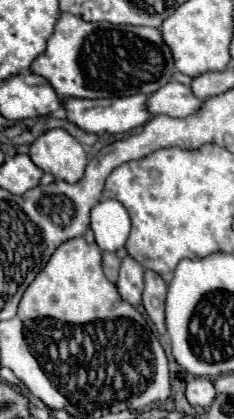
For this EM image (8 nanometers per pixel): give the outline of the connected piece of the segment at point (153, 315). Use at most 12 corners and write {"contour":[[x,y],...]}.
{"contour":[[145,270],[143,306],[159,332],[165,332],[167,284]]}

